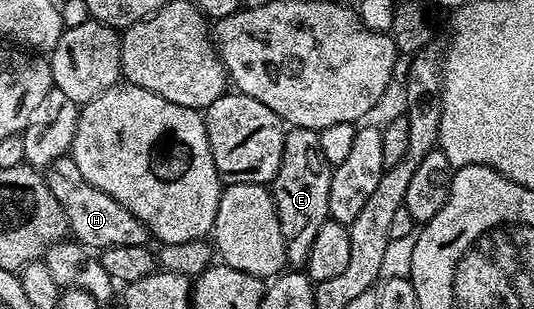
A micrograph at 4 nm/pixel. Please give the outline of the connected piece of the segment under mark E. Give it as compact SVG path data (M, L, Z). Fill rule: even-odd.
M289 127L285 133L281 164L271 184L271 194L285 238L285 262L290 268L304 268L319 229L329 219L332 176L331 166L320 149L318 132Z

